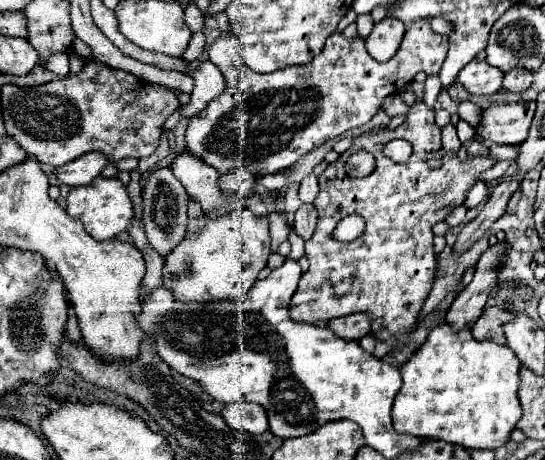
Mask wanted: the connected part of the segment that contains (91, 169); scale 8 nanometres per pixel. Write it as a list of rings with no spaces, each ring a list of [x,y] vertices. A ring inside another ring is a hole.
[[[80,156],[80,160],[74,160],[74,162],[68,162],[64,166],[58,166],[54,170],[56,178],[60,180],[60,184],[68,184],[68,186],[88,186],[94,176],[100,176],[102,168],[106,166],[108,162],[104,160],[104,156]]]

